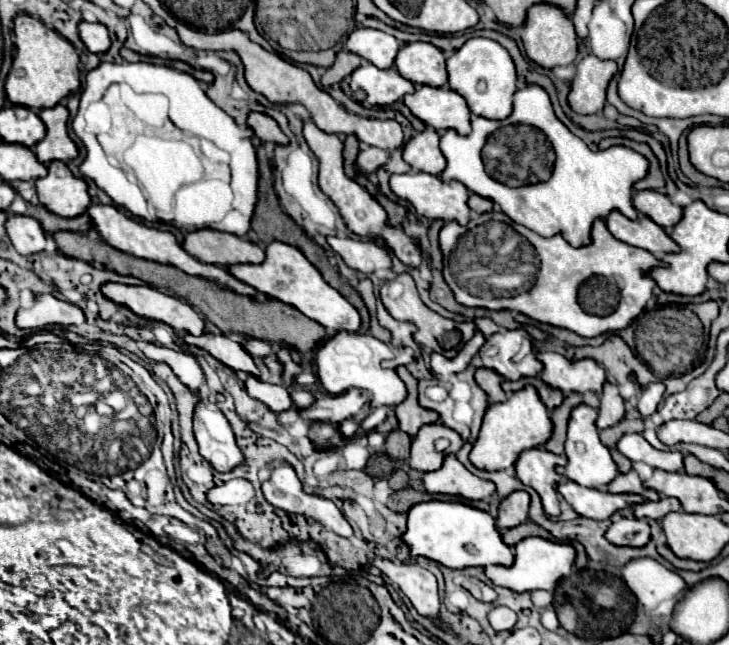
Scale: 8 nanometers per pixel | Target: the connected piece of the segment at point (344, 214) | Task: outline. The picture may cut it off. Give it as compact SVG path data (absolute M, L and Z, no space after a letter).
M305 122L305 128L303 128L303 136L309 144L309 148L313 150L313 154L319 158L319 186L321 190L335 202L335 206L339 208L341 212L341 218L345 220L345 224L349 226L351 232L359 234L359 236L377 236L387 242L387 246L395 252L395 256L399 260L403 260L405 264L409 264L411 268L417 268L419 266L419 258L411 260L409 254L403 252L405 244L409 244L413 238L409 238L401 226L389 226L387 222L387 212L383 210L383 206L363 188L359 186L355 180L351 180L345 170L343 170L343 142L339 136L335 134L325 134L323 130L319 130L313 122Z

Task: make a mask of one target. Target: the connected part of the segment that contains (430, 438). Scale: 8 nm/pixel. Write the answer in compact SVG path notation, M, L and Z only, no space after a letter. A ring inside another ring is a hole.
M443 424L423 426L419 430L419 434L413 438L409 464L411 464L413 470L419 470L419 472L439 470L441 464L443 464L445 454L455 454L461 446L463 446L463 438L455 430L451 430L451 428L443 426ZM437 438L449 438L451 440L451 448L447 452L437 452L435 446L433 446L433 442Z

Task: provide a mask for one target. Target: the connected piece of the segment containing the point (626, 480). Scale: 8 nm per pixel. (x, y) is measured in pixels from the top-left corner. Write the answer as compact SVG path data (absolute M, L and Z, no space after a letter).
M631 470L631 472L627 472L627 474L619 474L613 482L607 484L607 490L609 490L609 492L615 492L615 494L621 494L621 492L641 494L641 496L645 496L645 498L649 498L649 500L659 500L659 494L653 492L653 490L647 490L635 470Z

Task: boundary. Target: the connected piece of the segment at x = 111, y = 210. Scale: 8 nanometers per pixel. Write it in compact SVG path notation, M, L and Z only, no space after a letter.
M93 204L89 210L89 216L93 220L93 226L95 230L101 234L101 238L121 250L121 252L127 252L131 256L137 256L137 258L145 258L145 260L153 260L153 262L161 262L161 264L171 264L171 266L177 266L179 270L191 274L191 276L199 276L199 278L207 278L207 280L215 280L219 282L223 288L235 292L235 294L241 294L241 296L249 296L249 298L255 298L257 296L257 290L251 288L249 284L237 280L233 274L229 274L229 270L221 268L221 266L213 266L213 264L205 264L205 262L199 262L195 256L187 254L175 240L175 236L171 232L163 232L163 230L157 230L157 228L149 228L133 218L129 218L127 214L123 214L119 208L115 206L103 206L103 204Z

